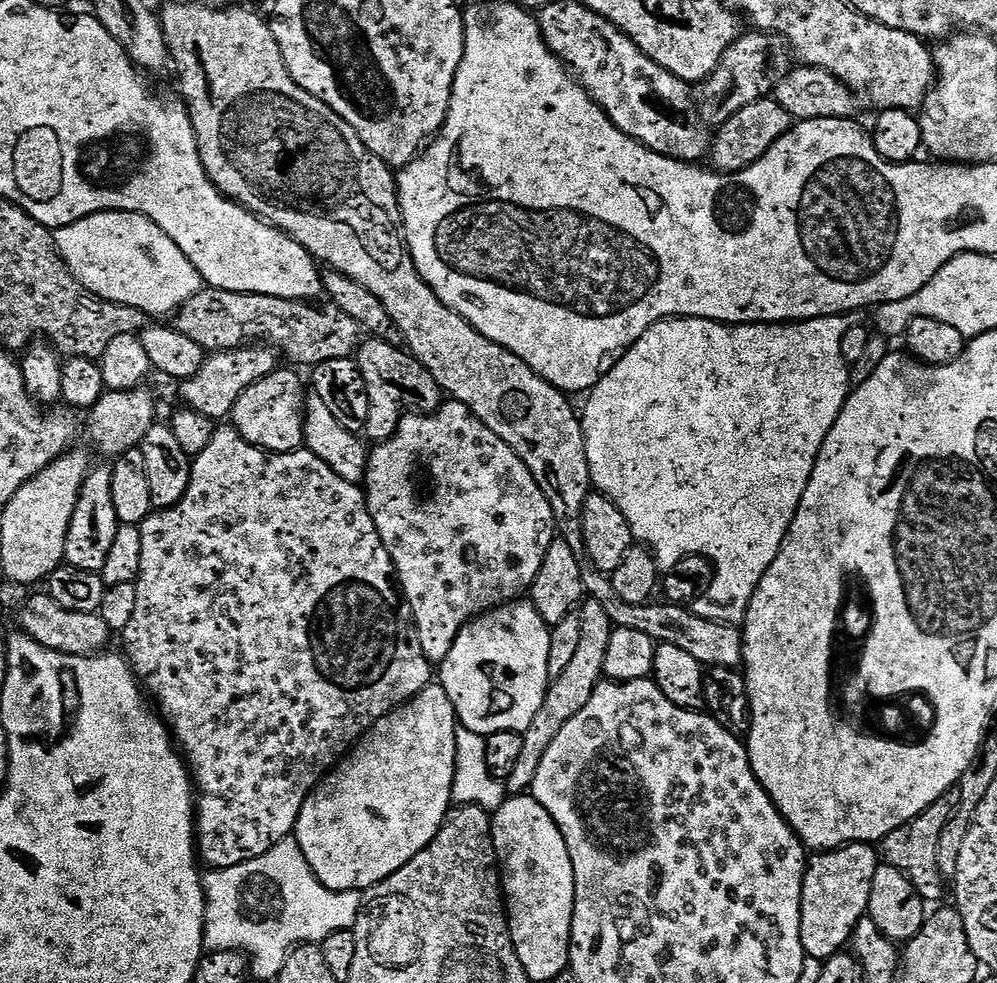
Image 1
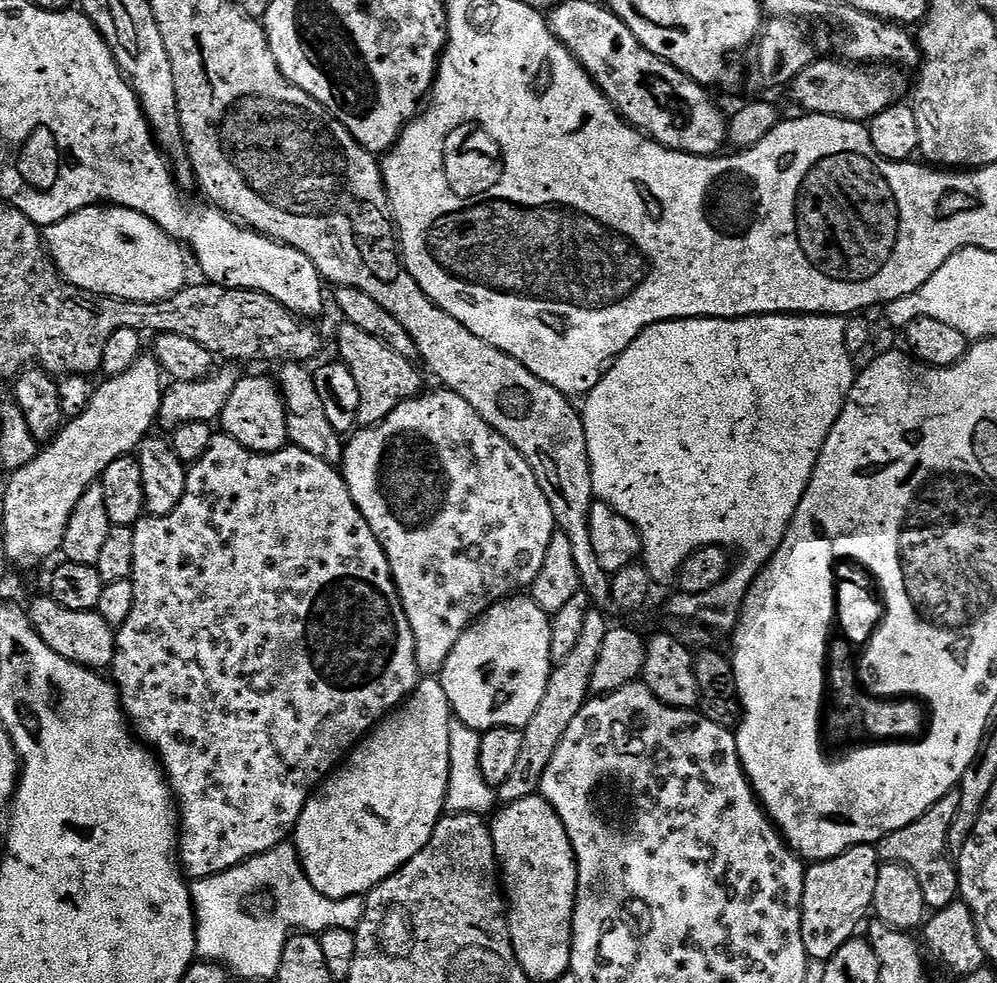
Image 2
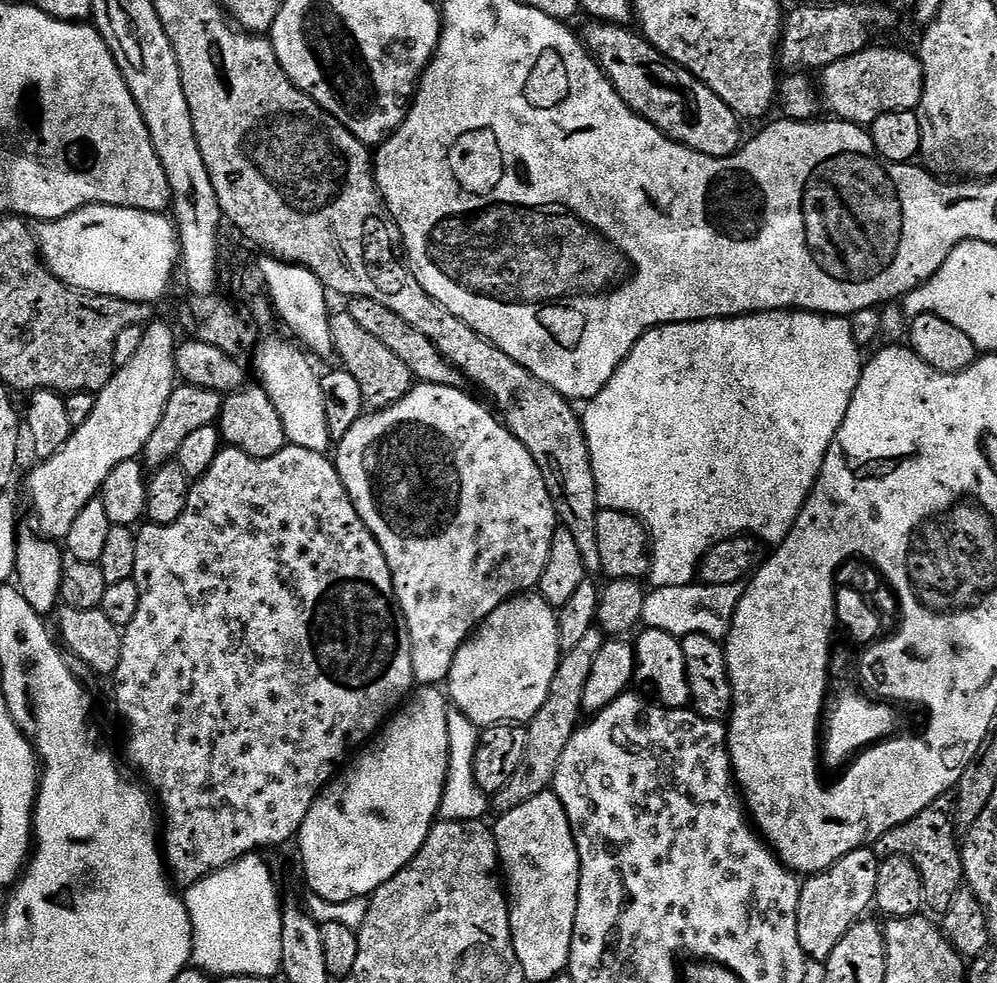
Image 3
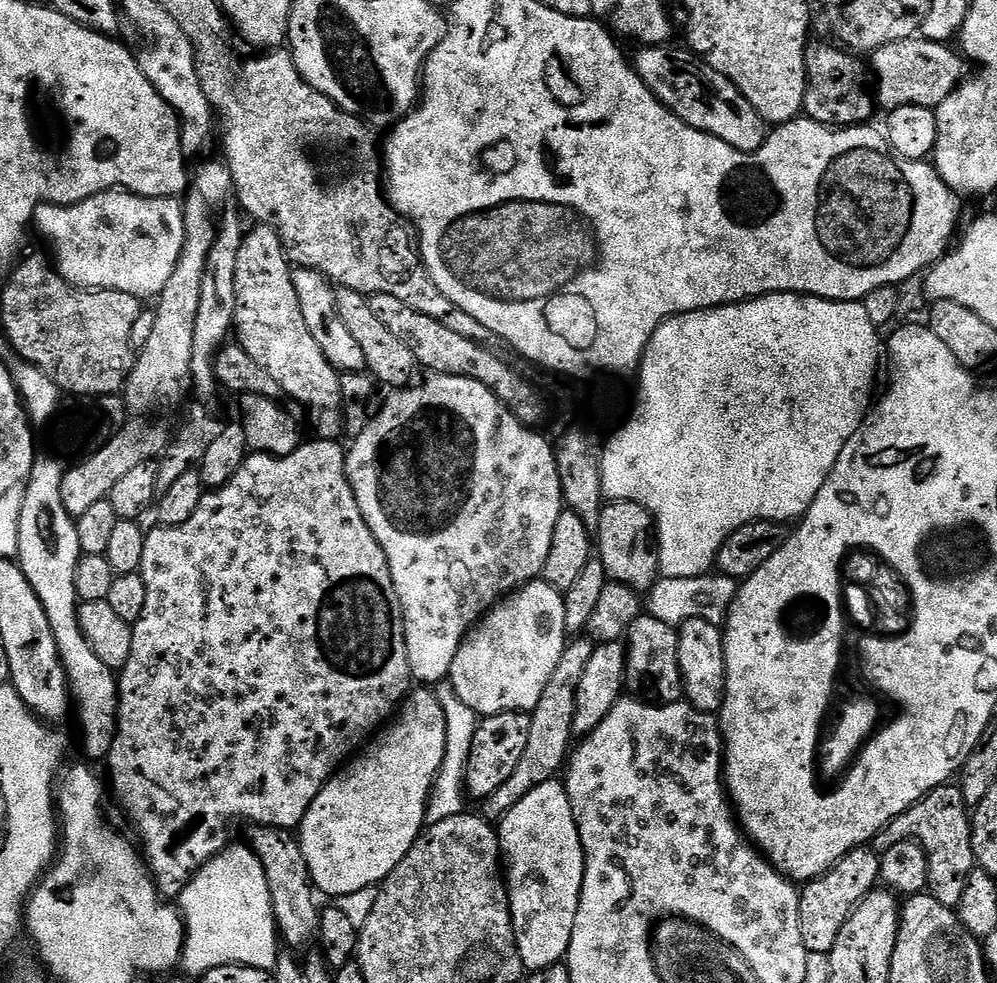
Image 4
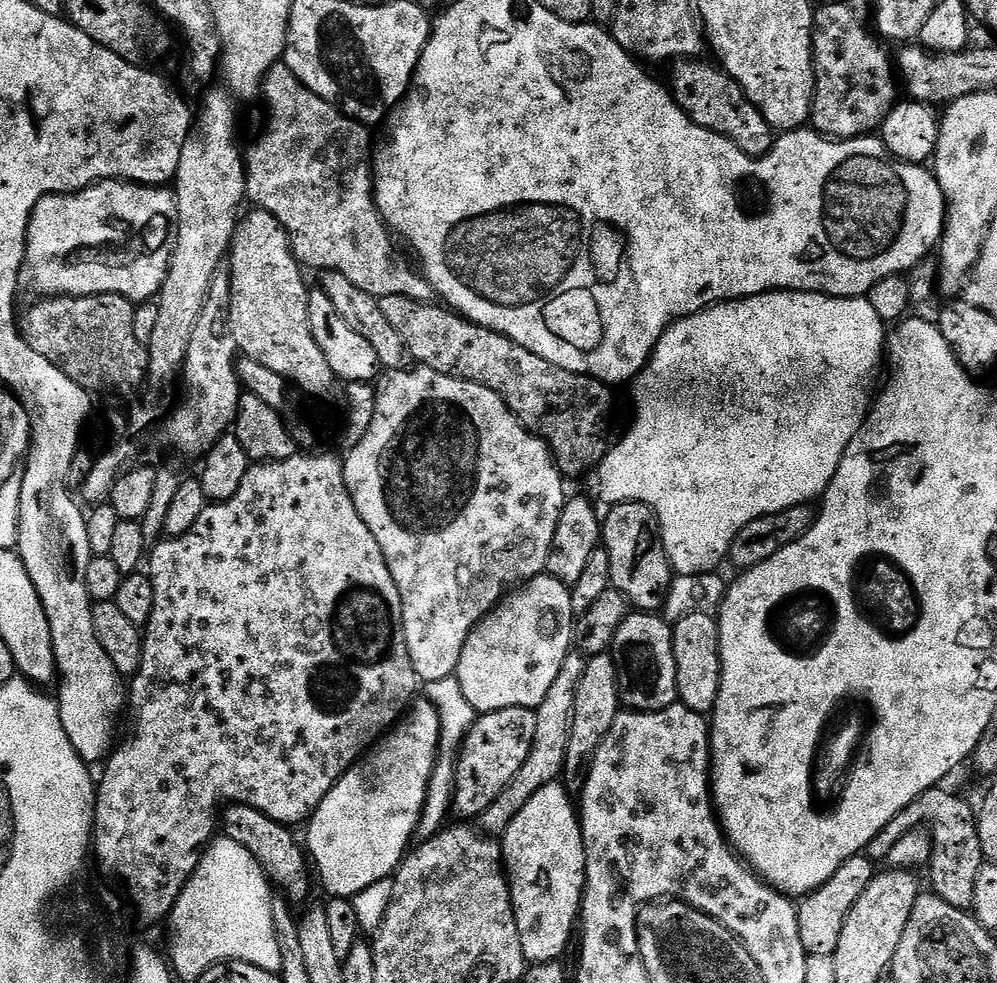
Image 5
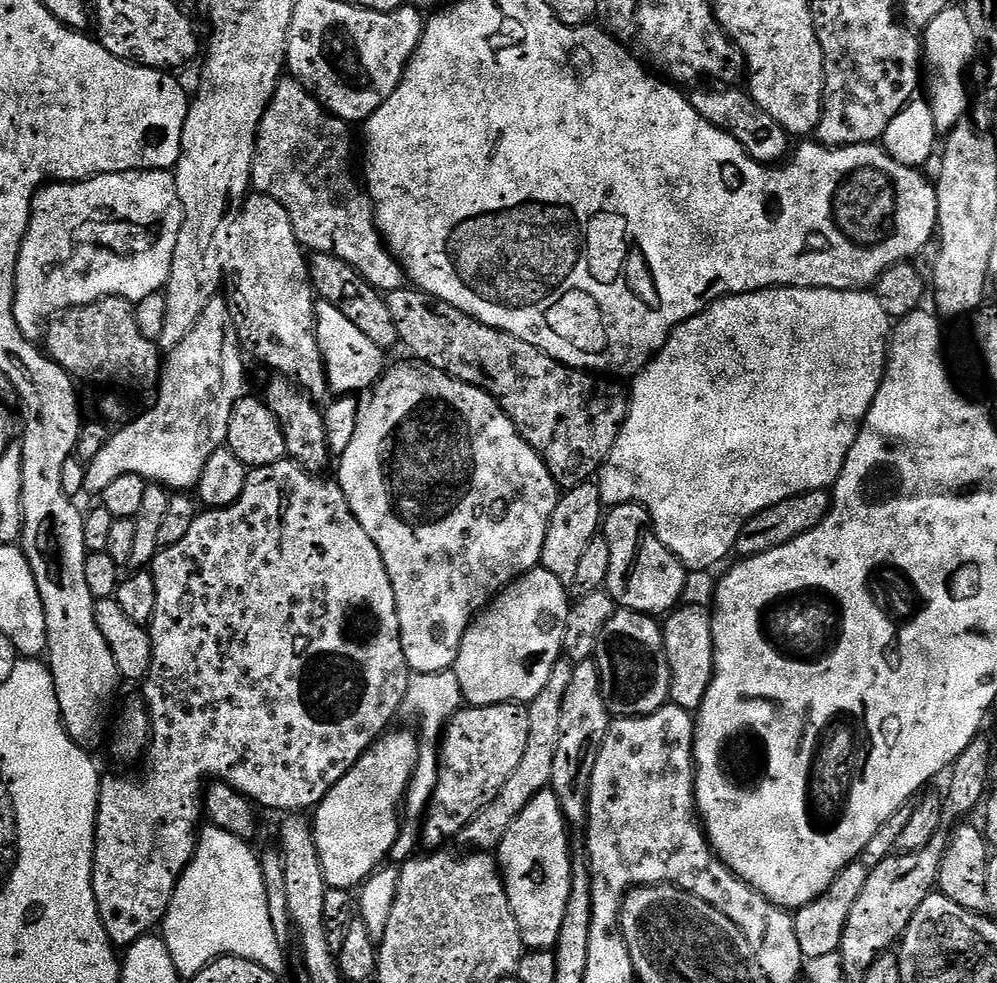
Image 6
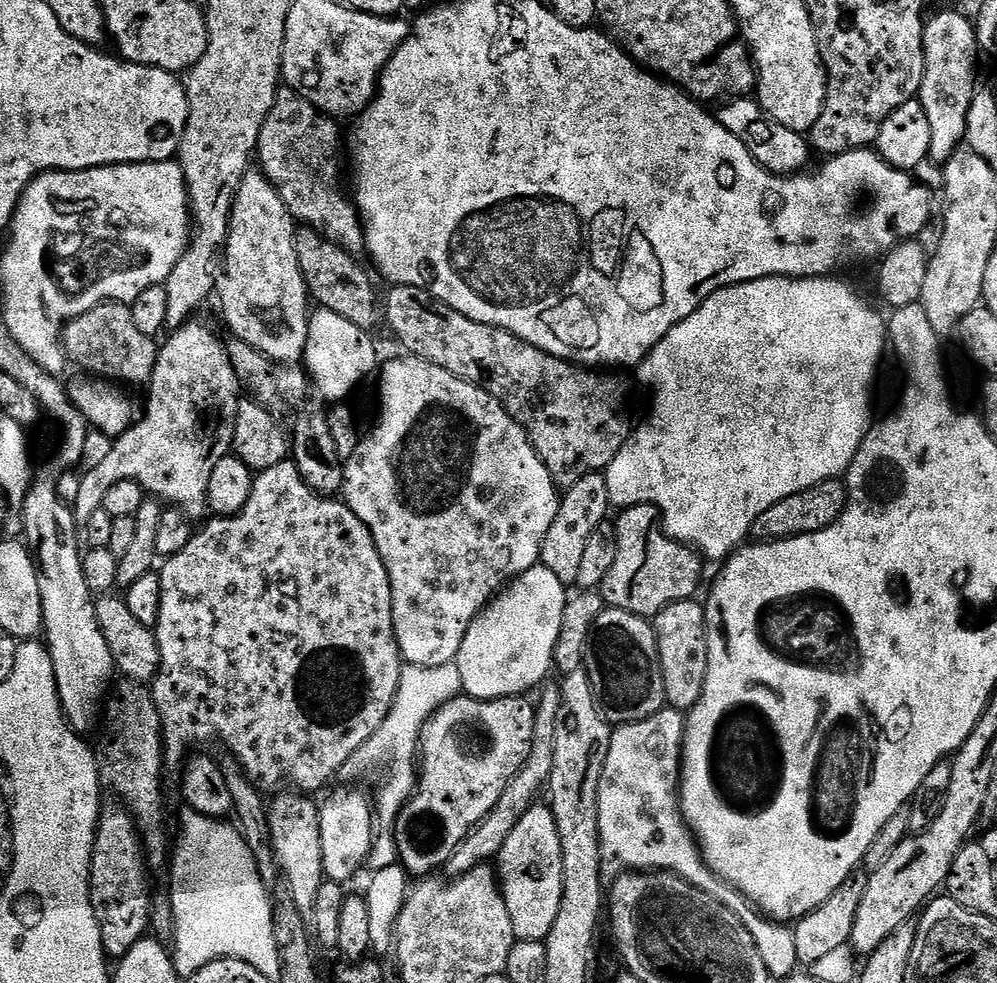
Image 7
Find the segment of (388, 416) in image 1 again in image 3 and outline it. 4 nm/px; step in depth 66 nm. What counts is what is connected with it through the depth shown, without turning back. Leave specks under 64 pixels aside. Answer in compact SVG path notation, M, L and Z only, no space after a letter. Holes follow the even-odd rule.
M346 310L331 317L332 322L332 347L335 355L340 355L343 367L350 374L354 374L358 386L362 386L362 398L369 409L379 410L389 408L394 402L398 402L408 391L414 387L414 377L410 366L390 350L390 346L382 346L374 334L366 334L358 322Z

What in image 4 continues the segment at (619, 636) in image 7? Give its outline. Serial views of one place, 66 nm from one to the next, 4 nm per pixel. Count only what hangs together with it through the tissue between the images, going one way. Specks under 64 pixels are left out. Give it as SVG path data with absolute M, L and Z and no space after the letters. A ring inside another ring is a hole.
M641 614L630 626L626 637L626 670L624 671L625 689L633 697L646 704L679 704L684 695L684 683L680 681L678 666L677 629L660 622L652 615Z

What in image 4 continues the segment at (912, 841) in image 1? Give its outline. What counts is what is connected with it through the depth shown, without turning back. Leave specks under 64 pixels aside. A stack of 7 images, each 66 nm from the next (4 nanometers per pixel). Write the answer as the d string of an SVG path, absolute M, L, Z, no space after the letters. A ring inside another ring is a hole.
M941 786L926 795L901 816L895 816L883 832L879 832L870 844L883 854L896 843L911 838L924 848L928 859L927 891L945 908L955 909L962 902L964 884L977 867L974 850L968 852L972 843L972 822L959 787Z

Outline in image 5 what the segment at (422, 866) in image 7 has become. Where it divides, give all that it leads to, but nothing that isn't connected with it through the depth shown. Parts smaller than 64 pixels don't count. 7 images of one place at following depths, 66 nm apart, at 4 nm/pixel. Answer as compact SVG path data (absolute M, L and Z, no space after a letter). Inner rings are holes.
M507 708L477 715L471 728L465 732L458 755L455 757L457 759L456 797L453 798L452 804L456 807L457 814L460 815L457 817L479 817L480 812L486 810L486 806L490 806L490 802L494 802L494 798L498 798L498 794L502 794L502 790L506 790L510 778L514 778L514 774L518 774L518 770L522 770L522 762L526 762L526 758L530 754L534 742L535 721L536 713L531 708Z

